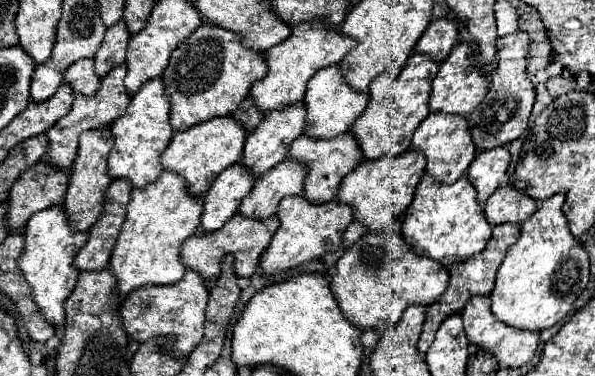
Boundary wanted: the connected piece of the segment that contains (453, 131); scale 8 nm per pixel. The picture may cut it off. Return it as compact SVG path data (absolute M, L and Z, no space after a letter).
M430 113L412 137L412 147L426 157L426 171L442 183L458 181L476 157L474 141L470 141L466 117L450 117L448 113Z

